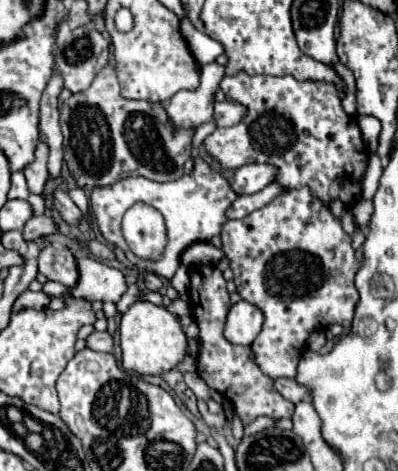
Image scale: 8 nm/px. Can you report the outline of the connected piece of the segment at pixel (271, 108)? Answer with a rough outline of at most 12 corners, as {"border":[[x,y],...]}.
{"border":[[224,77],[248,107],[206,139],[224,169],[360,201],[368,153],[334,83]]}

